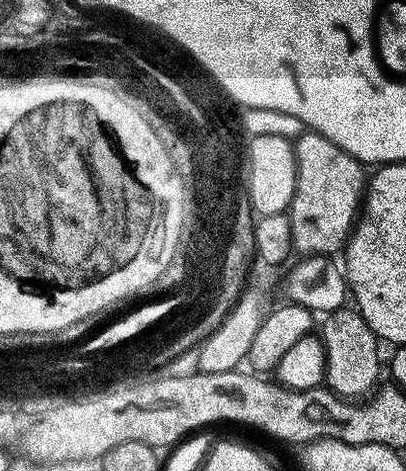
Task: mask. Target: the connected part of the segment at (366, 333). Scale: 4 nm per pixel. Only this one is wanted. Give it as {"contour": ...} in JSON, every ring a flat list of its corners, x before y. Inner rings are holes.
{"contour":[[344,307,326,318,328,320,321,325,321,340,323,350,327,353,327,375,325,378,326,388,330,389,336,395,349,395,347,393,367,393,371,395,380,388,379,380,385,377,385,361,379,358,379,348,381,342,376,337,375,332,365,323,365,319,359,314,358,308]]}

